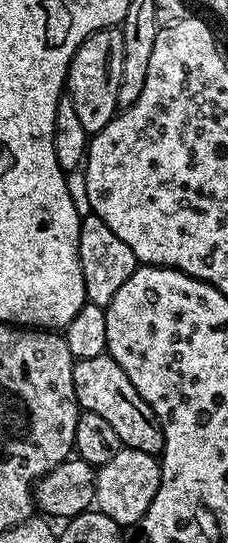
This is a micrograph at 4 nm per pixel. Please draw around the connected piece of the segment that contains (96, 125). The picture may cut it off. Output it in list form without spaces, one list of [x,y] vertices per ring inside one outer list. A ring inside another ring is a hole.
[[[106,27],[94,31],[84,43],[79,46],[73,61],[67,70],[65,84],[73,110],[81,125],[85,125],[88,133],[105,129],[109,121],[115,118],[120,110],[117,101],[117,89],[121,86],[121,65],[125,62],[125,41],[119,27]]]

